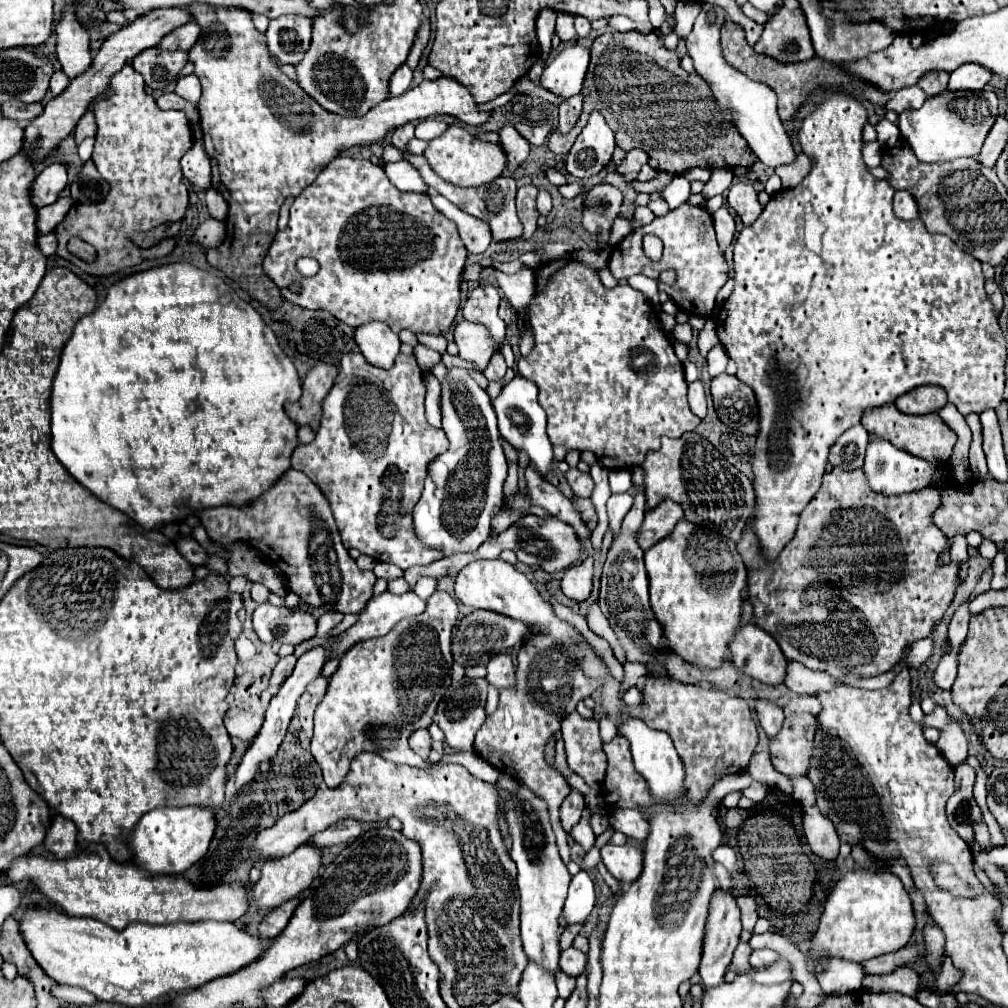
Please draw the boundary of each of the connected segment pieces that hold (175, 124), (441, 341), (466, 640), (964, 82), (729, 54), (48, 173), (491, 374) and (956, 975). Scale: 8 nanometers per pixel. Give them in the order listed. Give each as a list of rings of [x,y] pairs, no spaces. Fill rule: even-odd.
[[[125,64],[111,76],[109,94],[95,100],[93,110],[99,130],[91,160],[99,174],[109,182],[111,190],[101,206],[87,208],[85,216],[77,216],[77,208],[67,212],[63,222],[55,228],[59,238],[57,254],[87,274],[109,276],[121,268],[139,264],[145,258],[161,258],[173,250],[173,244],[143,250],[133,244],[131,234],[177,220],[177,200],[185,200],[179,158],[189,150],[189,146],[193,146],[193,132],[185,112],[161,110],[155,104],[155,100],[145,92],[143,78],[139,72],[133,72],[131,64]],[[71,236],[81,236],[85,242],[95,246],[97,260],[91,264],[75,262],[75,256],[69,256],[67,250]]]
[[[419,334],[417,340],[419,340],[423,346],[427,346],[427,348],[439,352],[439,354],[443,354],[445,348],[447,348],[447,340],[445,340],[445,336],[441,336],[441,334],[439,334],[439,336],[433,336],[433,334]]]
[[[473,610],[471,614],[463,616],[459,626],[453,632],[453,658],[461,666],[473,666],[473,664],[487,664],[489,656],[493,652],[503,652],[509,648],[515,648],[521,644],[523,634],[527,632],[525,624],[517,620],[509,620],[507,616],[501,616],[491,610]]]
[[[961,64],[949,78],[949,90],[983,90],[983,86],[993,78],[989,68],[981,64]]]
[[[727,20],[723,24],[723,30],[721,30],[721,46],[723,46],[723,54],[725,54],[725,60],[741,70],[745,76],[757,80],[757,82],[765,82],[765,84],[771,84],[773,92],[777,94],[777,110],[779,110],[779,116],[781,120],[791,120],[793,114],[797,112],[797,108],[807,100],[809,92],[813,88],[829,88],[829,84],[841,84],[841,88],[849,88],[849,92],[853,92],[853,96],[861,96],[861,100],[871,100],[873,104],[885,104],[893,92],[885,92],[881,88],[877,88],[875,84],[869,84],[865,80],[859,80],[857,76],[849,74],[845,68],[841,68],[841,64],[835,64],[835,62],[827,62],[827,60],[821,60],[821,58],[811,58],[807,62],[797,62],[797,64],[781,64],[777,60],[767,60],[765,56],[753,52],[753,48],[747,44],[745,40],[745,32],[739,24],[735,24],[733,20]]]
[[[49,164],[33,182],[33,204],[37,208],[53,204],[59,192],[67,186],[67,166],[65,164]]]
[[[495,352],[493,358],[491,358],[491,362],[489,362],[489,368],[485,368],[483,374],[485,374],[485,378],[489,382],[501,382],[505,378],[505,372],[507,372],[505,360],[503,360],[501,352]]]
[[[943,958],[941,972],[937,974],[933,992],[935,994],[949,994],[953,990],[953,986],[959,982],[959,978],[961,978],[961,972],[957,972],[957,968],[953,968],[953,964],[951,964],[949,958]]]

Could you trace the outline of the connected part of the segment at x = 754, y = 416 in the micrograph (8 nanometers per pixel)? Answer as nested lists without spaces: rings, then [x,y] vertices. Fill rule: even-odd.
[[[719,374],[711,380],[711,396],[717,416],[723,424],[743,434],[759,432],[759,406],[755,392],[737,376]]]

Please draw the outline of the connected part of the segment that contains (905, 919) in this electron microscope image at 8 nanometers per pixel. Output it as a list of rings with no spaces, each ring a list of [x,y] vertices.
[[[849,870],[825,900],[819,928],[811,940],[809,974],[813,974],[817,960],[841,958],[847,962],[865,962],[895,952],[909,942],[913,926],[915,916],[911,898],[895,874]]]

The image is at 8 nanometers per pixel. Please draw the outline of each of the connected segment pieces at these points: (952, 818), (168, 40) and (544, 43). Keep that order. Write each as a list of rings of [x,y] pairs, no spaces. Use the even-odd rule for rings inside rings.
[[[967,762],[955,766],[955,784],[957,784],[957,790],[947,800],[947,820],[949,820],[951,828],[967,844],[971,844],[971,842],[975,842],[973,826],[983,820],[983,812],[973,798],[975,772]]]
[[[189,22],[181,28],[175,28],[171,34],[167,34],[157,48],[163,48],[163,50],[189,50],[189,48],[195,46],[199,34],[201,34],[201,28],[195,22]]]
[[[545,8],[536,20],[536,35],[542,52],[548,53],[552,49],[551,38],[555,33],[557,14],[555,10]]]

